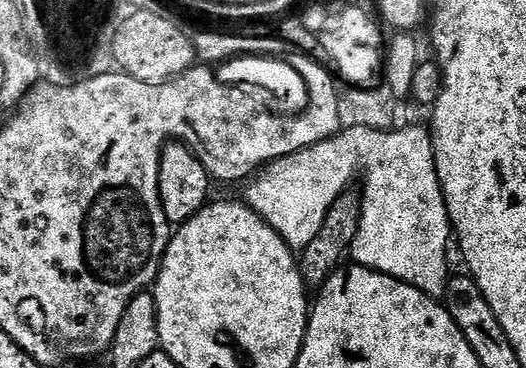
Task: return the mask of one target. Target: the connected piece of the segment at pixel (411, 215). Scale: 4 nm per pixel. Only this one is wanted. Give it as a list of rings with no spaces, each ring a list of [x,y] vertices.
[[[425,125],[406,126],[403,130],[347,126],[320,144],[312,144],[292,156],[269,163],[249,183],[251,186],[246,190],[245,201],[288,243],[291,250],[300,252],[309,242],[316,240],[324,216],[328,216],[338,197],[351,189],[350,181],[361,170],[366,170],[362,174],[360,189],[362,215],[348,251],[349,257],[357,265],[412,284],[412,288],[424,292],[429,298],[441,299],[452,277],[450,262],[446,259],[446,249],[452,246],[452,227],[434,163],[434,144]]]

